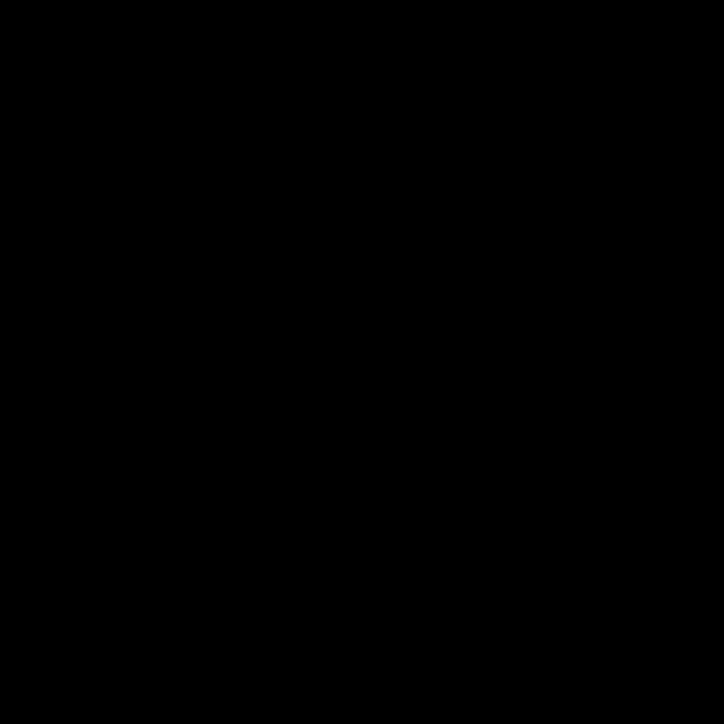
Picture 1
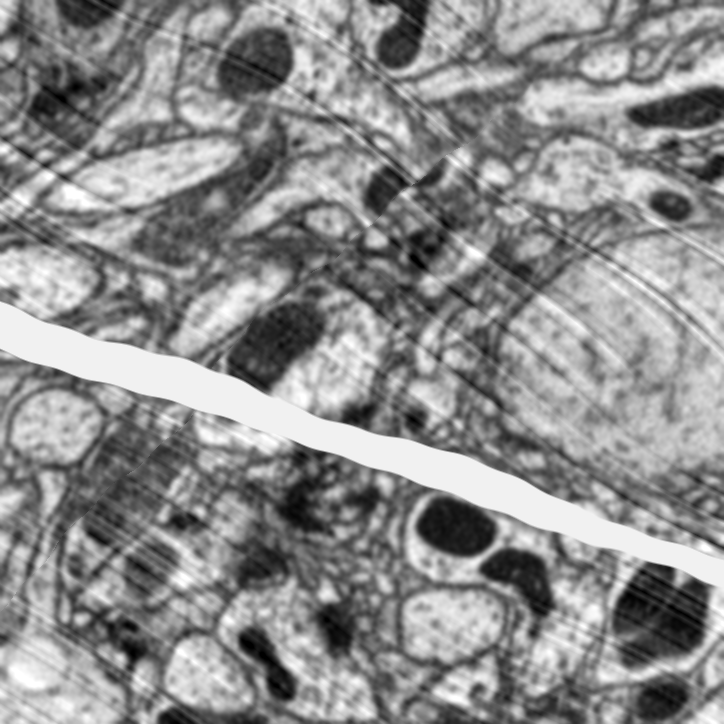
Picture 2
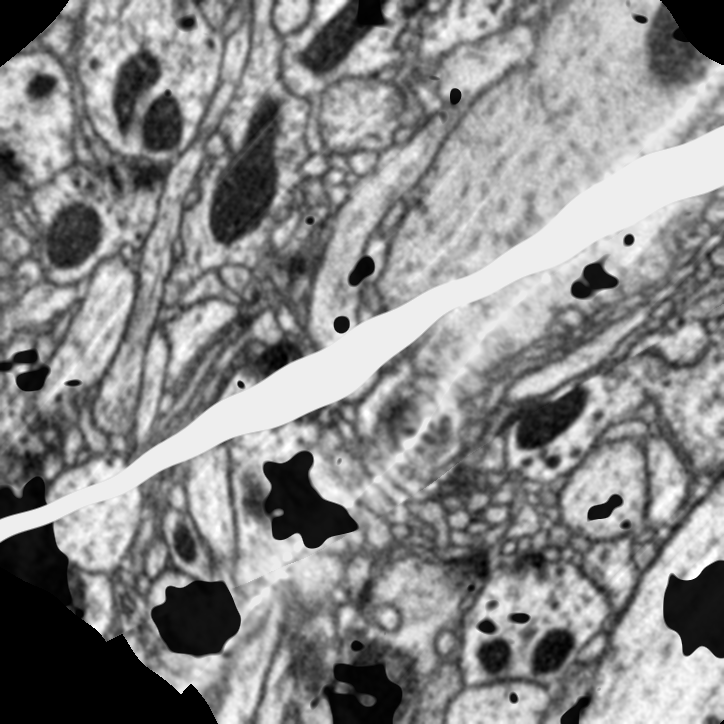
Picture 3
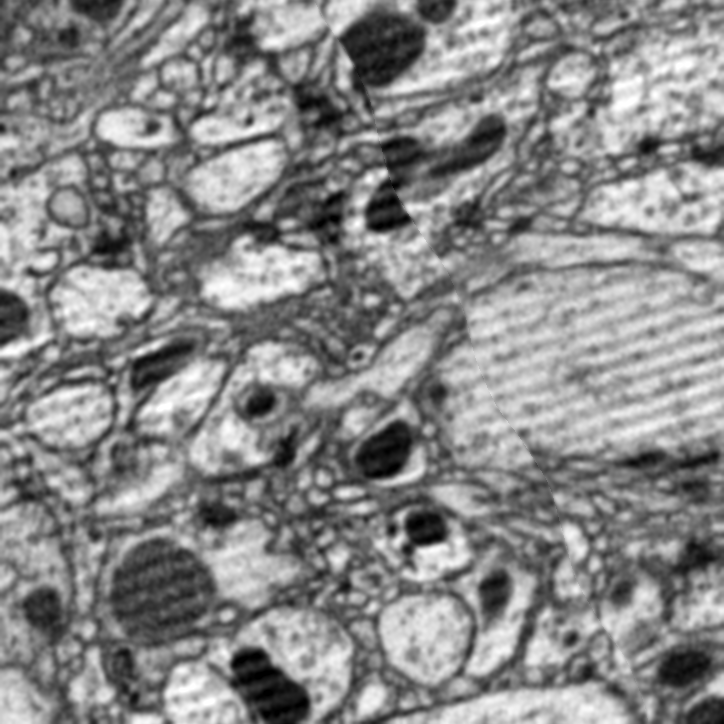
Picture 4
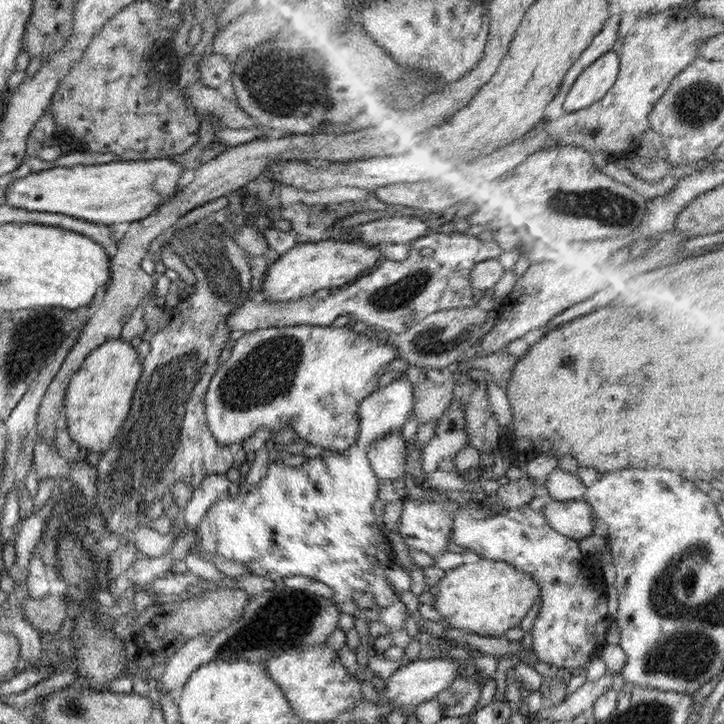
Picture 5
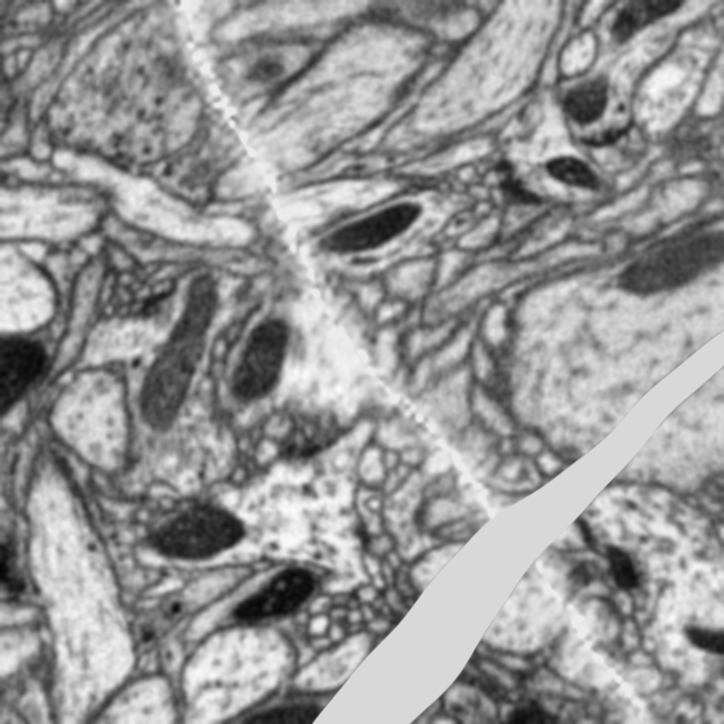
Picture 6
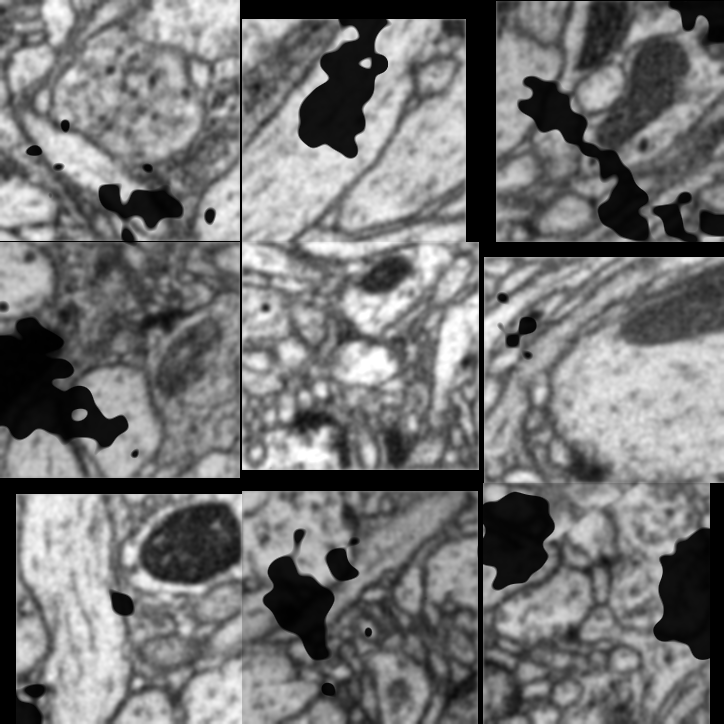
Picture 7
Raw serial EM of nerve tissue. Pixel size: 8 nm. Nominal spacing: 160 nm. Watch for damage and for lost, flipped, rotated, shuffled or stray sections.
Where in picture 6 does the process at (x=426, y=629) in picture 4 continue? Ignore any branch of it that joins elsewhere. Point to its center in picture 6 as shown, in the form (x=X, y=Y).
(x=518, y=614)

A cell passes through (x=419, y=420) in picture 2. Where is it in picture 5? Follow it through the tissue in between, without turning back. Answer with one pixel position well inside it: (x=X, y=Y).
(x=433, y=390)

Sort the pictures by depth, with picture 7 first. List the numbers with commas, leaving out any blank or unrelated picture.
7, 6, 5, 2, 3, 4

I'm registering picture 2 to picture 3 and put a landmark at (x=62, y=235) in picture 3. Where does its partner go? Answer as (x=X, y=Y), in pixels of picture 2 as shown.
(x=237, y=57)

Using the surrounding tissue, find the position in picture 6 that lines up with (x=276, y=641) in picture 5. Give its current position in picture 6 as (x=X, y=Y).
(x=268, y=607)

